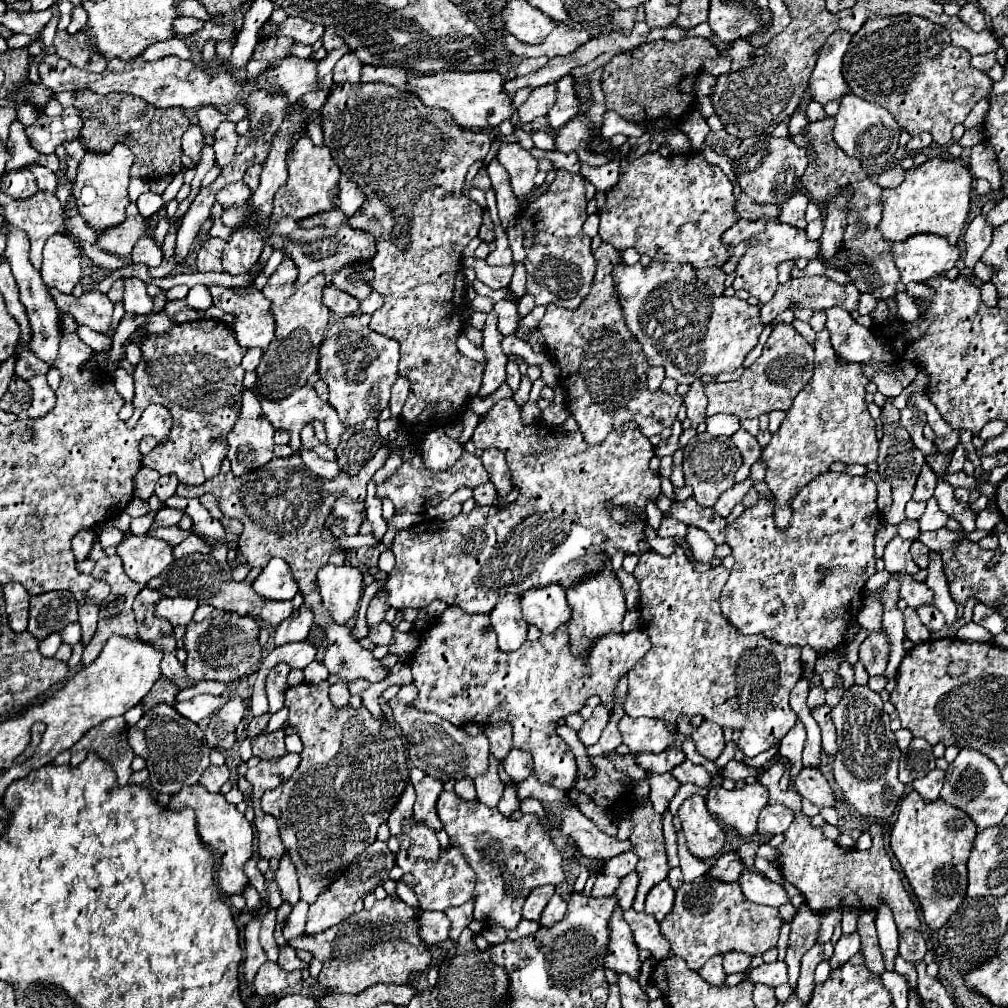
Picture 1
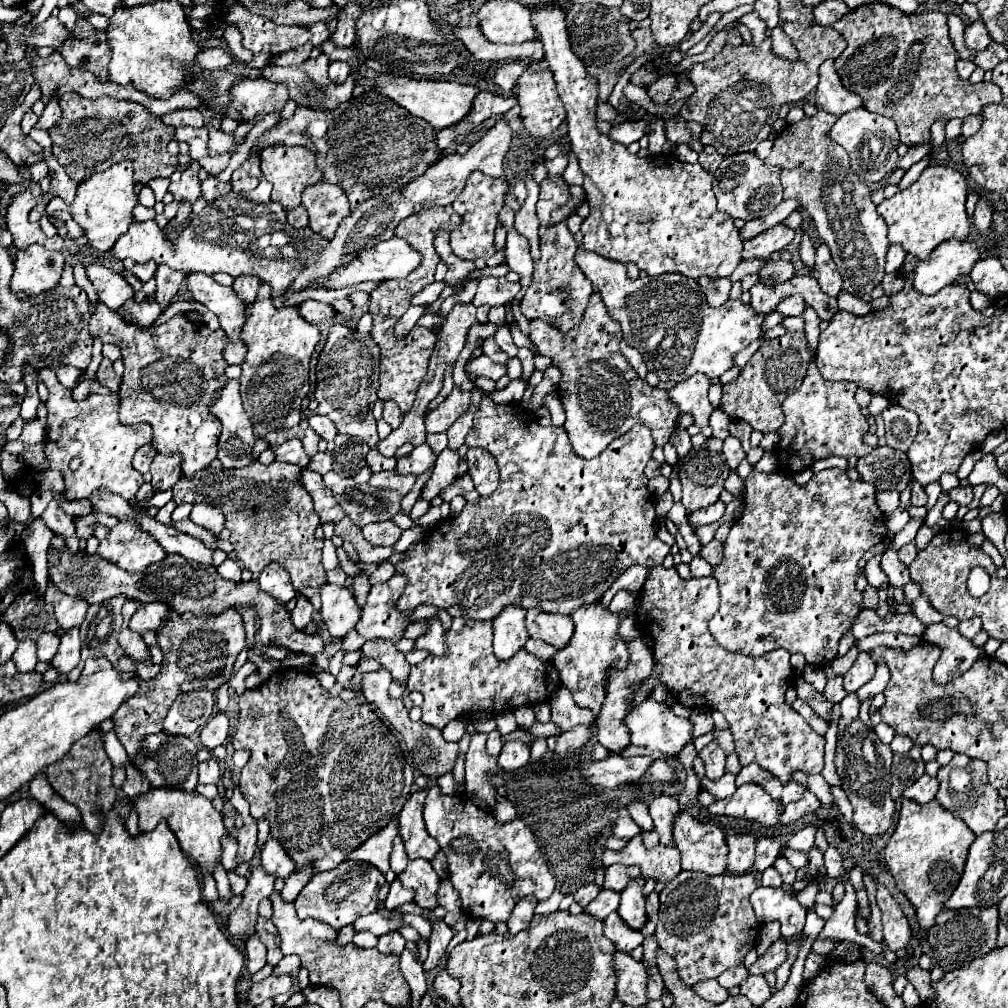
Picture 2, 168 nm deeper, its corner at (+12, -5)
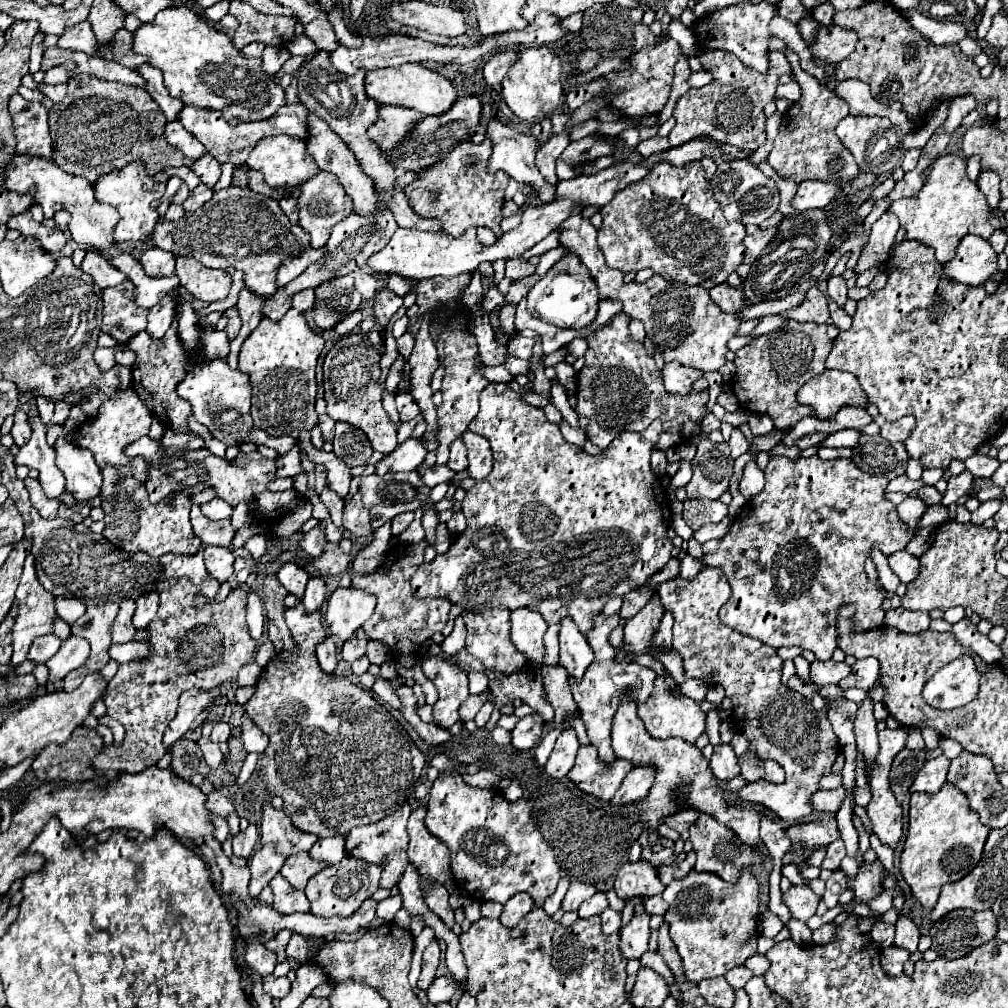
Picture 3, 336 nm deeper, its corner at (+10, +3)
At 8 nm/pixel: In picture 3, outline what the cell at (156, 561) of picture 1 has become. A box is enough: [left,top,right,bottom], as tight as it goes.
[100,465,202,557]

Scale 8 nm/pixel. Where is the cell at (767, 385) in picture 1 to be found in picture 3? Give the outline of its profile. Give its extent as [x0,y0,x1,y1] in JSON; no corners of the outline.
[732,321,838,429]

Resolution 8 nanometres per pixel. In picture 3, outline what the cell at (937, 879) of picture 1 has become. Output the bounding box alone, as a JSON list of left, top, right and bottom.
[900,783,990,909]

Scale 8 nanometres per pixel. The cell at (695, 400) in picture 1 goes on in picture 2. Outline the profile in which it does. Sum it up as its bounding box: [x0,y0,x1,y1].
[668,373,714,427]

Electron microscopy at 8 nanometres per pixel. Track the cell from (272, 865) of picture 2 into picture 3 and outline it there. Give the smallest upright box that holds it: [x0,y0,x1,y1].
[260,801,318,855]

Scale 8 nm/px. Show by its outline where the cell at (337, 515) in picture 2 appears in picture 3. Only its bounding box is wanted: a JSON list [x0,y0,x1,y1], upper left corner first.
[276,447,304,477]

